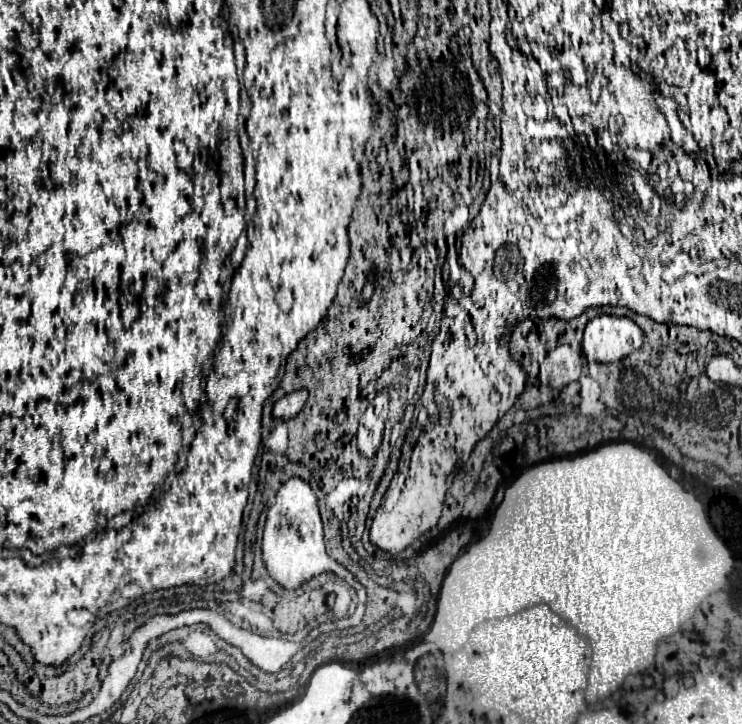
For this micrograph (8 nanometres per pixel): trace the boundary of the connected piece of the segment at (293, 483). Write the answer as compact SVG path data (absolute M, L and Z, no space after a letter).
M290 478L284 482L276 492L276 502L268 508L262 538L262 560L268 574L286 590L295 590L320 574L329 573L316 494L302 478Z

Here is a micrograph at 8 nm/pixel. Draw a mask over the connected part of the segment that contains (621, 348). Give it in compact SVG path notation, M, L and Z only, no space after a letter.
M596 316L584 328L582 352L588 362L618 362L642 346L642 330L620 316Z

